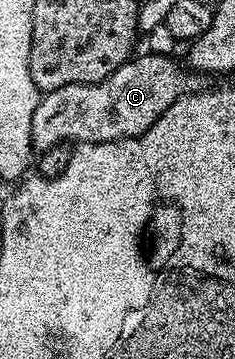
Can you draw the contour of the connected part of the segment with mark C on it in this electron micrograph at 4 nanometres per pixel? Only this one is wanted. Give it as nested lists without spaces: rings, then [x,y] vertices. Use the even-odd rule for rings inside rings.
[[[148,51],[142,53],[142,57],[137,55],[125,61],[99,83],[68,85],[45,93],[31,123],[34,146],[44,151],[65,142],[94,145],[138,137],[161,118],[171,103],[202,88],[202,78],[196,72],[181,70],[172,61],[172,56]]]

